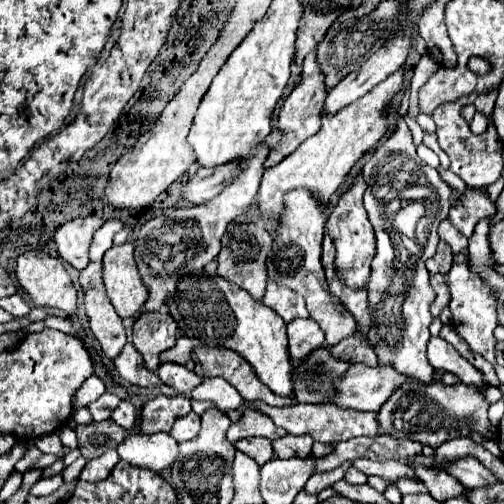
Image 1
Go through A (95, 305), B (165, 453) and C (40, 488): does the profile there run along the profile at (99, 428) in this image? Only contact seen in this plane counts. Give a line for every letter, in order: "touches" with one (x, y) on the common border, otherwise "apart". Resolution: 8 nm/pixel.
A: apart
B: touches (123, 441)
C: apart

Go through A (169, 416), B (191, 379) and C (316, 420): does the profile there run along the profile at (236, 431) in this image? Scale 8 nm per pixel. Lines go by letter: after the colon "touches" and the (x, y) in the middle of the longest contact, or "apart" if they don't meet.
A: apart
B: apart
C: touches (263, 414)

